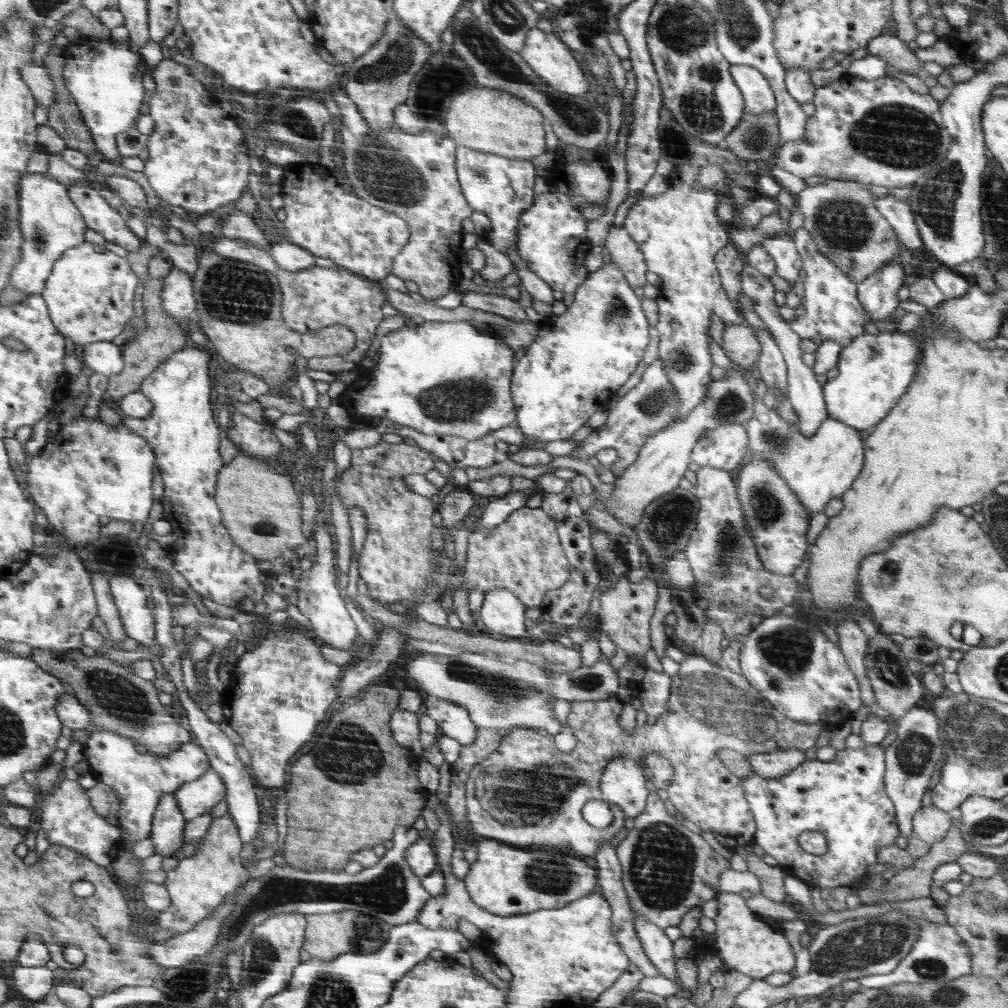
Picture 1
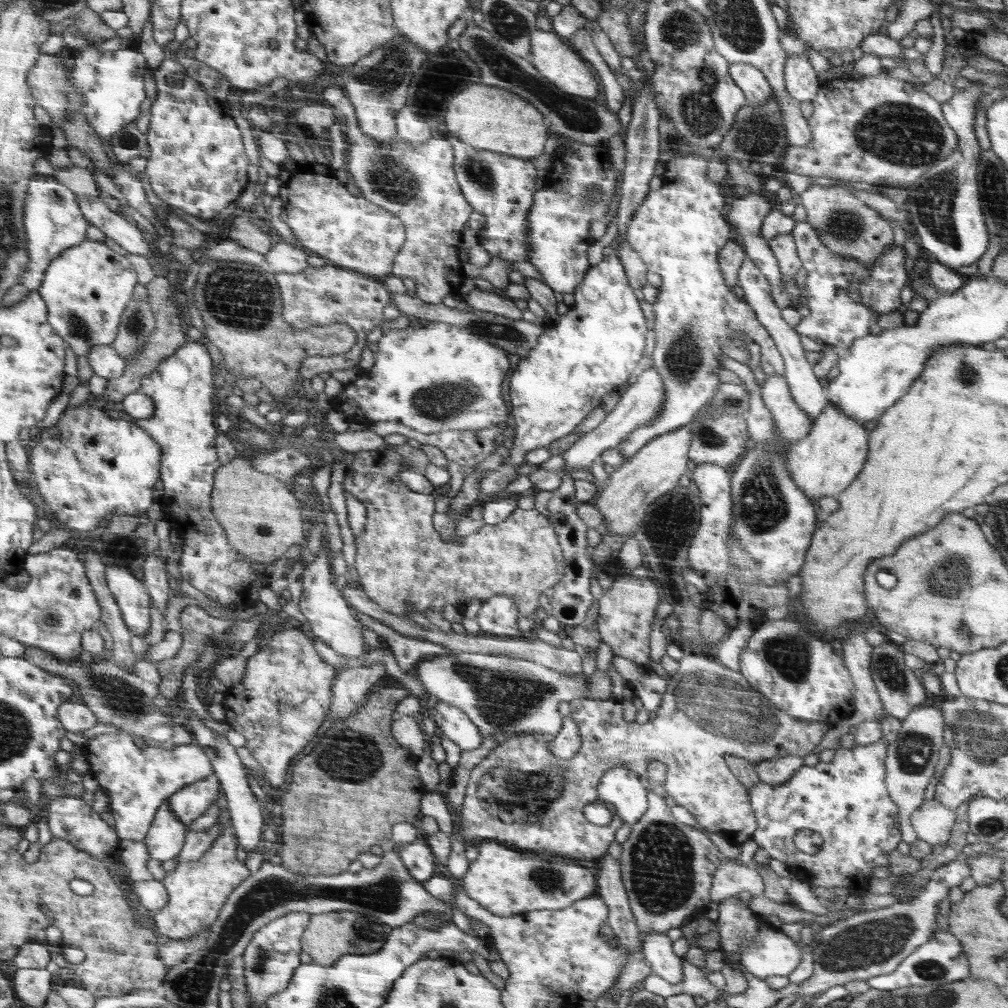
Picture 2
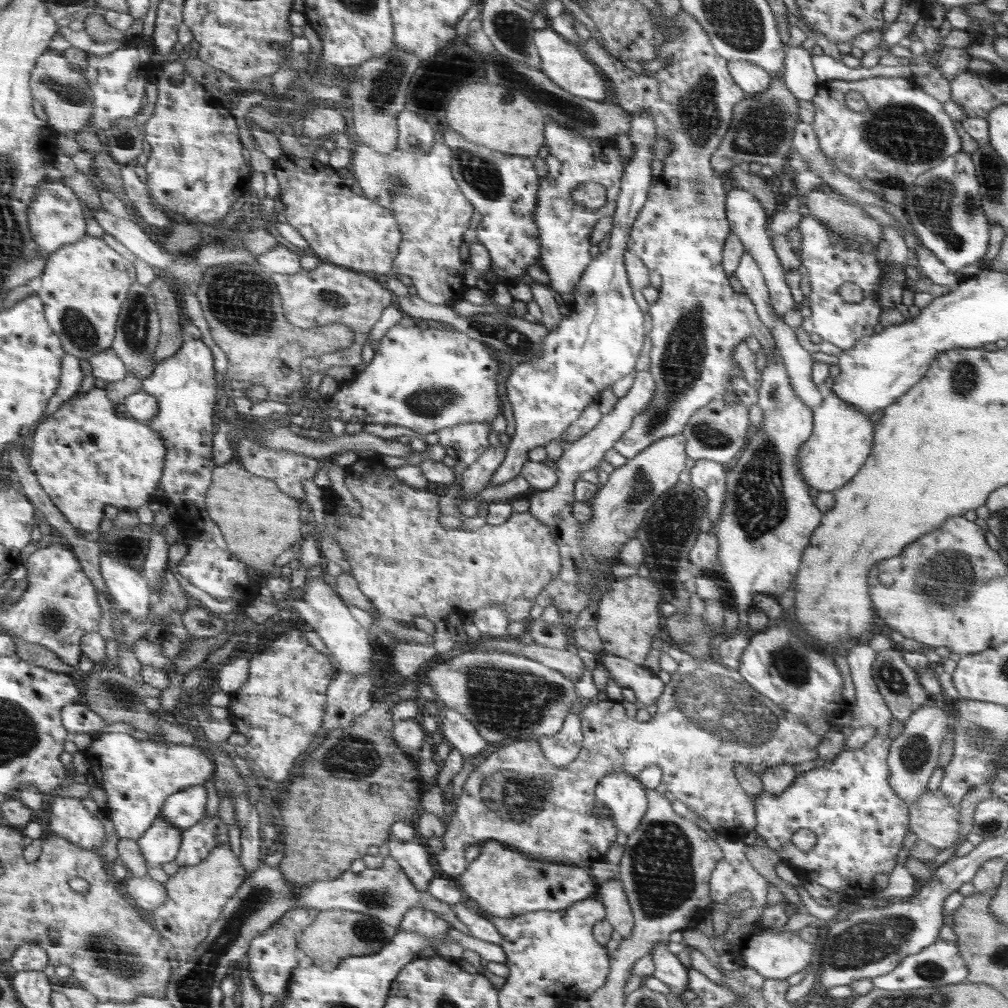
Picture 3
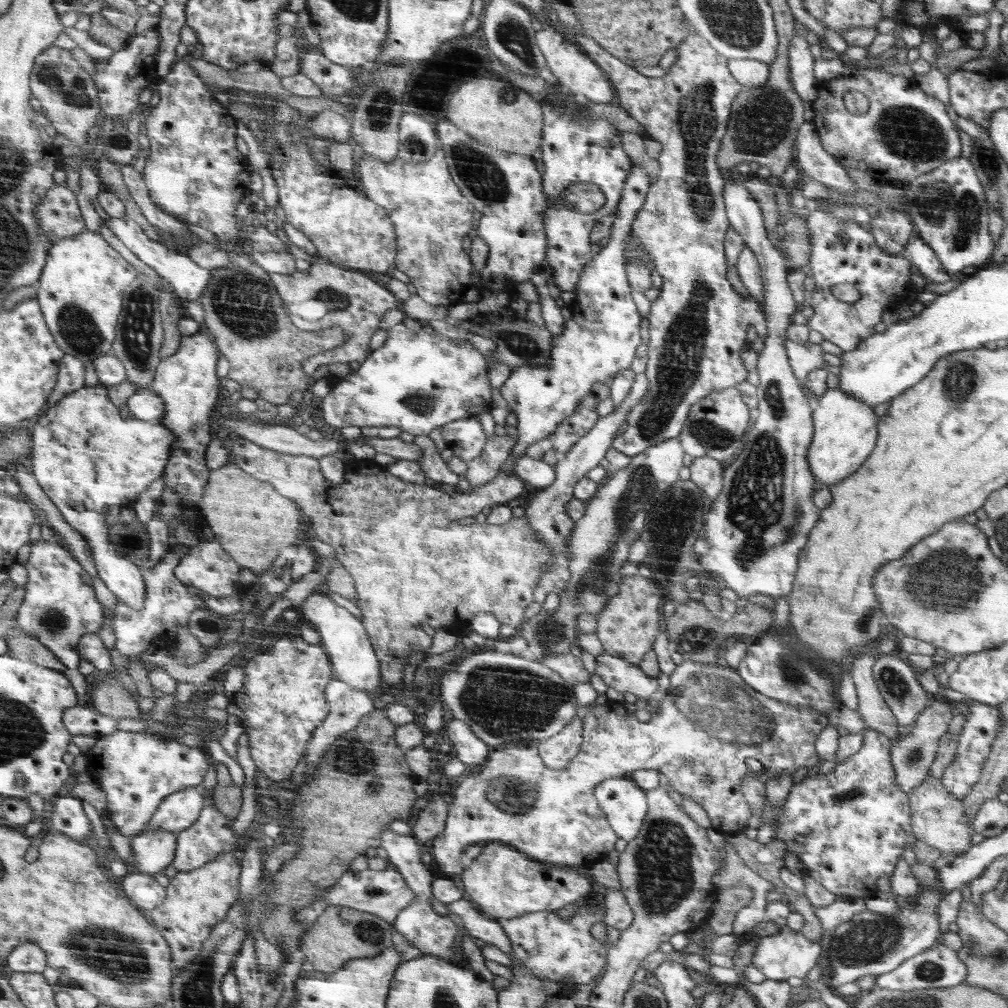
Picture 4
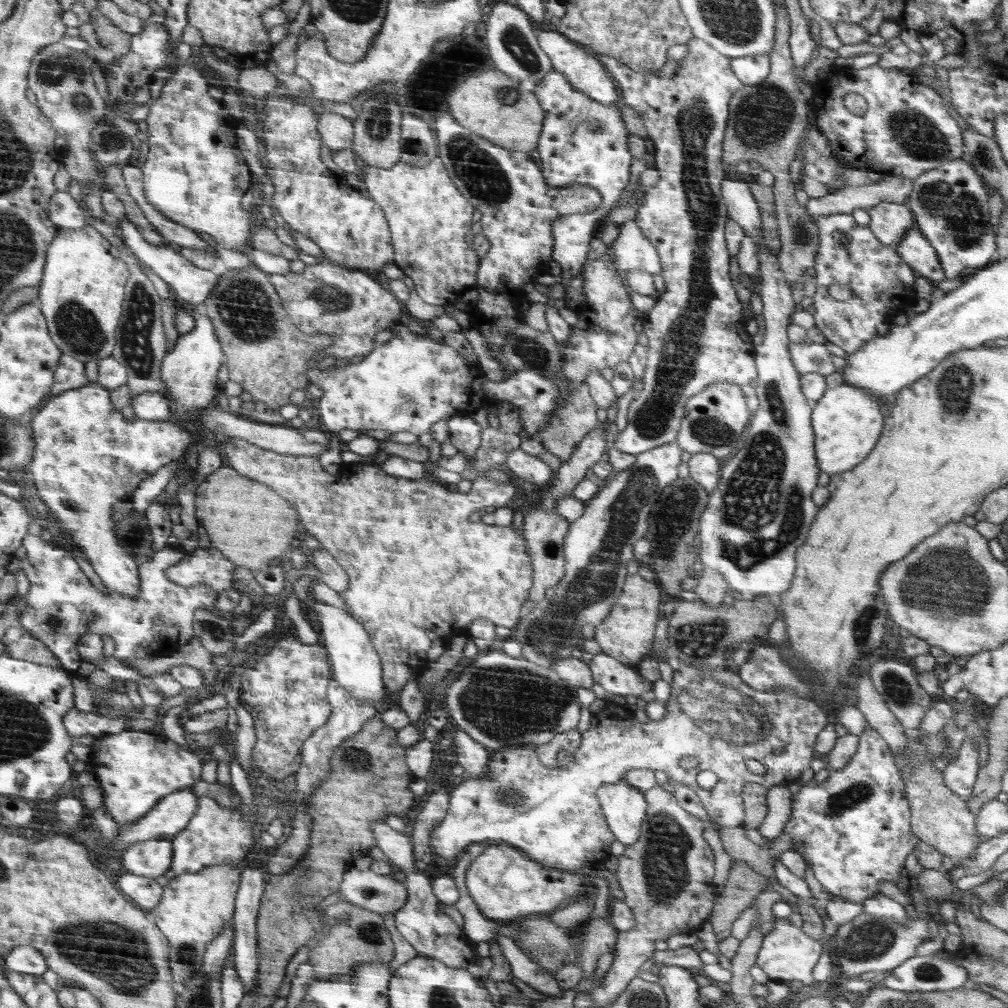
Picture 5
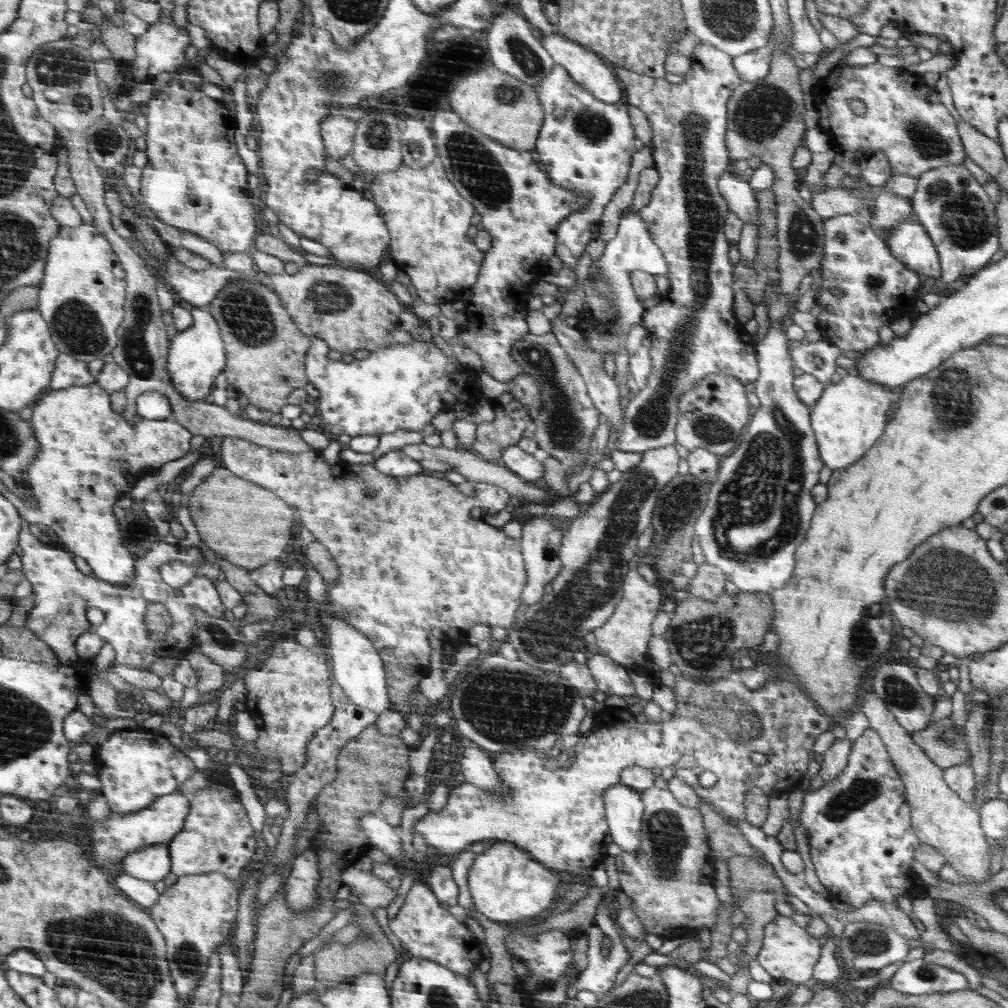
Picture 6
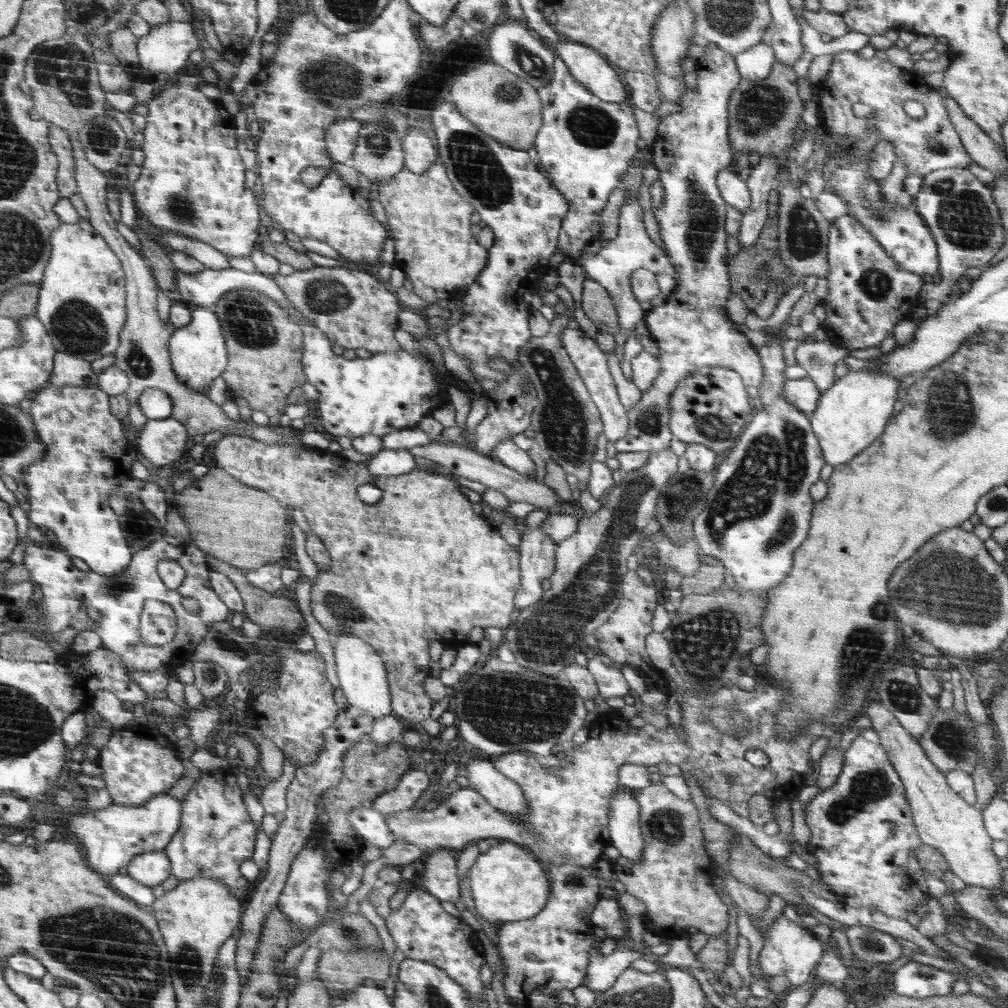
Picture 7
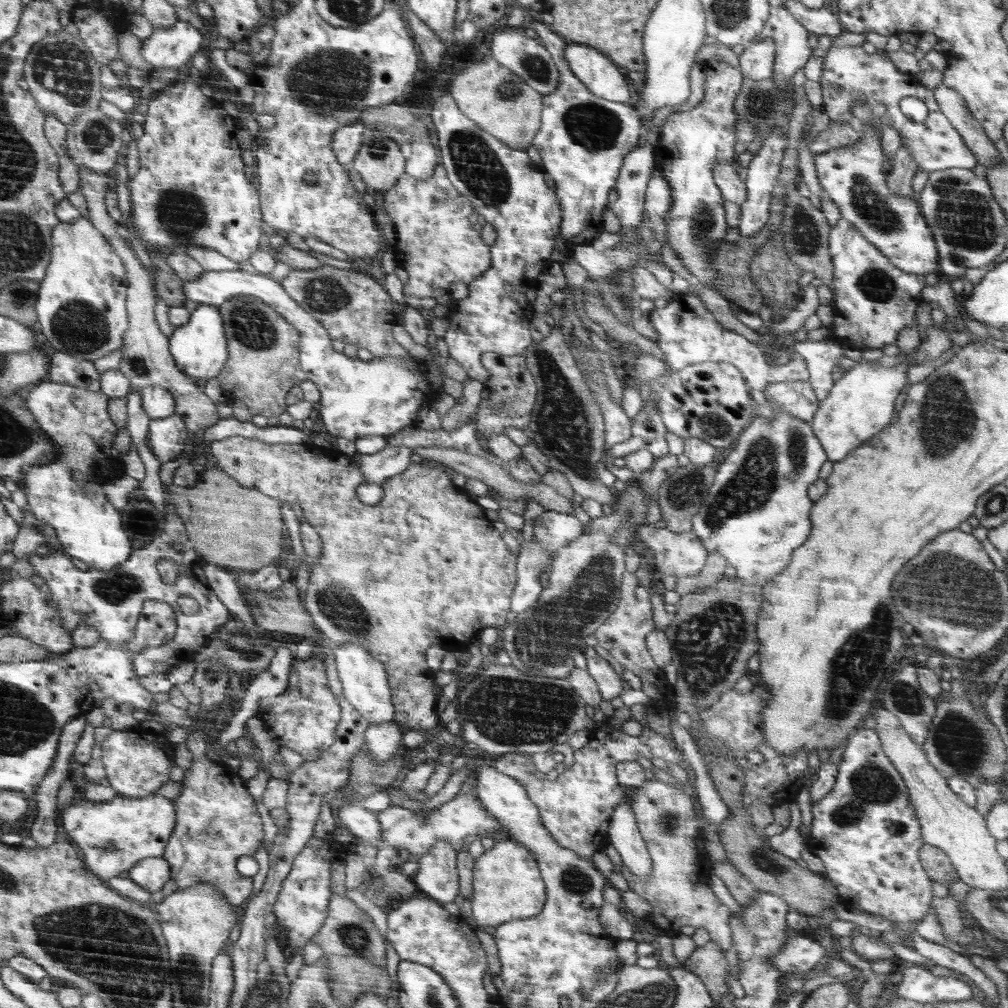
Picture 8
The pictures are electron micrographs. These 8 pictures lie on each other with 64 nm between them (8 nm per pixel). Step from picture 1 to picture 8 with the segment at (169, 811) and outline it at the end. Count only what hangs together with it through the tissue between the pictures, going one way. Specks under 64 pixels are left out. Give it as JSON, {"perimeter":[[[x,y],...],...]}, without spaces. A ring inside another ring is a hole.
{"perimeter":[[[165,856],[141,860],[129,873],[130,877],[150,894],[162,892],[164,886],[173,880],[172,865]]]}

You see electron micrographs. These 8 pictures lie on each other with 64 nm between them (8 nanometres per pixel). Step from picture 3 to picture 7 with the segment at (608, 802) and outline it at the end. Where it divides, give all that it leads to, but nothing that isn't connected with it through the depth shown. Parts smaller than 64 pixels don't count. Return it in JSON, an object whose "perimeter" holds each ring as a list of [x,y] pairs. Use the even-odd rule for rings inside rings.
{"perimeter":[[[626,790],[613,796],[609,808],[609,837],[621,857],[633,863],[644,862],[644,834],[641,832],[641,805],[637,797]]]}

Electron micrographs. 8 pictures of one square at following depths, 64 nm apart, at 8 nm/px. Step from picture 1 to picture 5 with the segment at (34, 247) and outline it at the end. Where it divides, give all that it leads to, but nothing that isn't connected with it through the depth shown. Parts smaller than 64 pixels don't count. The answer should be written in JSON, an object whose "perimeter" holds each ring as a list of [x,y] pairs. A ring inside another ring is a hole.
{"perimeter":[[[59,190],[57,192],[53,198],[49,215],[60,231],[82,230],[88,224],[80,204],[69,191]]]}

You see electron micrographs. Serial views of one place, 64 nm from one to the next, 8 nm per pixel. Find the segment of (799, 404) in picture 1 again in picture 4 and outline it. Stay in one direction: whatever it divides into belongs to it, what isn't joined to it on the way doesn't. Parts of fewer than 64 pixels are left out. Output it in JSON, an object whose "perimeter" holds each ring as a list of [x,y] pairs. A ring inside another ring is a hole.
{"perimeter":[[[745,246],[745,249],[740,253],[735,266],[736,270],[738,270],[742,284],[748,289],[751,300],[758,301],[762,313],[765,314],[765,288],[759,264],[752,249]],[[789,339],[786,340],[786,349],[794,375],[800,380],[802,389],[806,390],[805,380],[808,373],[820,367],[826,369],[828,366],[822,359],[823,349],[820,345],[800,345]]]}

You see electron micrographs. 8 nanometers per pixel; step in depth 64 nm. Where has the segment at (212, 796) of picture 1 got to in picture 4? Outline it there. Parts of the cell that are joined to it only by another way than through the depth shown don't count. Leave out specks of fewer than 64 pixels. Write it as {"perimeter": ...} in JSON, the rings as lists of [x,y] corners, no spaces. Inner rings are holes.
{"perimeter":[[[190,787],[169,796],[154,815],[145,832],[170,831],[181,833],[198,822],[208,797],[199,787]]]}

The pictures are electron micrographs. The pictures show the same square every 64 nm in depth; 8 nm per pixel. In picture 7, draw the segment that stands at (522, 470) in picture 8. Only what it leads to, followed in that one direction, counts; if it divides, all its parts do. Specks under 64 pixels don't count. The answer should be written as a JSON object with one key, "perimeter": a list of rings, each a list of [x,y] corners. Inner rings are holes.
{"perimeter":[[[484,396],[471,403],[470,414],[465,424],[466,429],[461,432],[460,440],[450,441],[449,439],[444,439],[442,434],[434,439],[434,437],[430,437],[430,434],[427,434],[420,428],[410,428],[395,431],[390,433],[389,436],[382,437],[381,450],[409,449],[414,446],[426,446],[426,444],[446,444],[446,446],[472,448],[473,442],[471,442],[471,437],[474,428],[477,428],[478,424],[481,424],[482,420],[486,418],[488,407],[487,399]]]}

